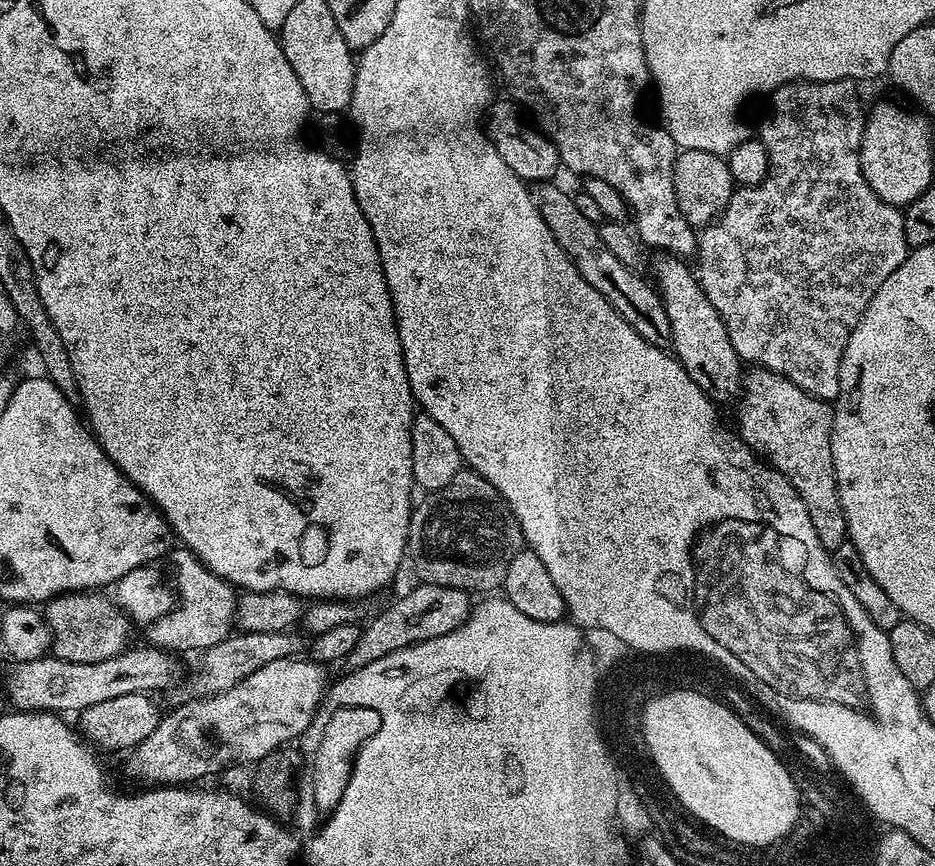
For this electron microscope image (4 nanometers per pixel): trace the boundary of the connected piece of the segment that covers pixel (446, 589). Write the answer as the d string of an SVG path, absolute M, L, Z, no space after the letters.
M423 582L415 586L417 588L412 588L405 596L398 597L393 604L386 605L380 613L377 611L363 625L361 637L346 659L349 669L370 666L370 662L378 662L378 658L386 658L386 654L394 654L394 650L409 648L418 642L448 634L450 630L466 622L470 611L469 593L450 586L434 586Z

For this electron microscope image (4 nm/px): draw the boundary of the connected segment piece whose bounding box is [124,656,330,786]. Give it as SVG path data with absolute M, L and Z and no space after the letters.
M287 656L266 662L262 670L254 670L254 674L242 678L242 682L232 688L180 704L169 716L168 713L161 715L154 734L150 734L150 738L142 738L140 745L127 753L128 761L124 768L129 778L141 780L144 786L186 786L191 782L203 781L200 780L203 776L212 776L231 764L255 765L256 761L274 749L299 741L316 717L330 684L324 673L327 672L325 665L311 658L300 659Z

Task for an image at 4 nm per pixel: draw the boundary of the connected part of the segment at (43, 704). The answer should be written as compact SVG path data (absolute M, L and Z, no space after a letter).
M129 646L119 652L114 658L106 658L102 662L66 662L62 658L45 654L36 660L17 663L8 672L4 680L4 688L12 699L11 707L21 712L54 712L79 714L90 706L98 706L98 702L107 702L110 698L122 698L122 694L134 694L135 692L147 692L157 694L162 688L168 688L180 680L180 664L172 652L151 646L135 648Z

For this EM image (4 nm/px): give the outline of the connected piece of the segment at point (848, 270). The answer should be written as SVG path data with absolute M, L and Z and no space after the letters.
M805 80L794 84L784 84L773 92L767 93L768 105L760 116L760 132L758 139L762 146L766 146L768 155L768 173L762 182L740 186L735 189L730 202L721 210L720 215L710 224L705 224L699 233L696 242L696 254L694 257L696 279L699 280L706 298L710 298L710 306L718 310L722 322L728 328L730 342L734 350L740 356L741 361L749 365L768 368L771 372L782 374L794 382L802 390L810 395L818 397L825 402L835 401L840 393L840 367L842 366L842 354L846 350L846 342L854 330L854 326L862 318L866 306L870 306L870 298L902 266L902 262L908 257L910 246L906 242L906 230L904 229L904 213L895 204L882 202L874 190L870 190L870 182L862 174L860 165L860 143L864 133L866 108L860 105L860 92L857 81L831 80L830 82L818 82L817 80Z

